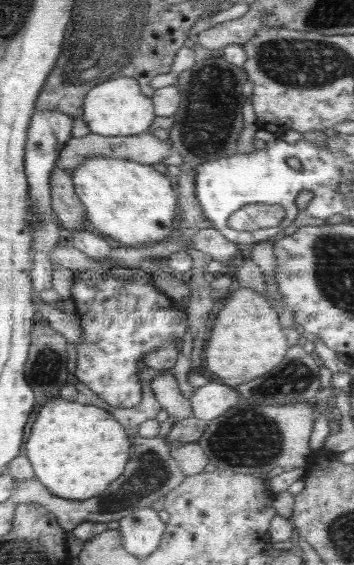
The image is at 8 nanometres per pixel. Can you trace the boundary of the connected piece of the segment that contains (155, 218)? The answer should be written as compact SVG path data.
M86 156L85 163L77 171L72 171L71 178L76 195L85 207L85 217L98 230L98 235L108 235L126 246L132 246L136 243L160 242L175 227L178 207L174 184L171 183L170 176L158 172L151 165L112 156Z

